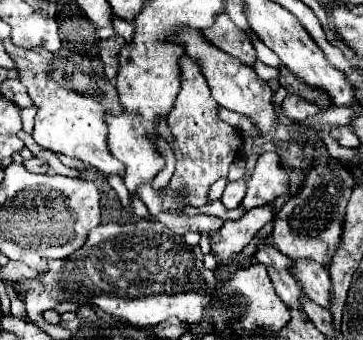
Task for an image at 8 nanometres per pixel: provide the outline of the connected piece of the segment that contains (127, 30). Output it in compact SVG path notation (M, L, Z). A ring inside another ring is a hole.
M114 16L114 28L116 28L118 36L122 36L124 40L130 40L130 36L134 36L134 26L128 24L128 22L124 22L124 20L118 18L118 16Z

